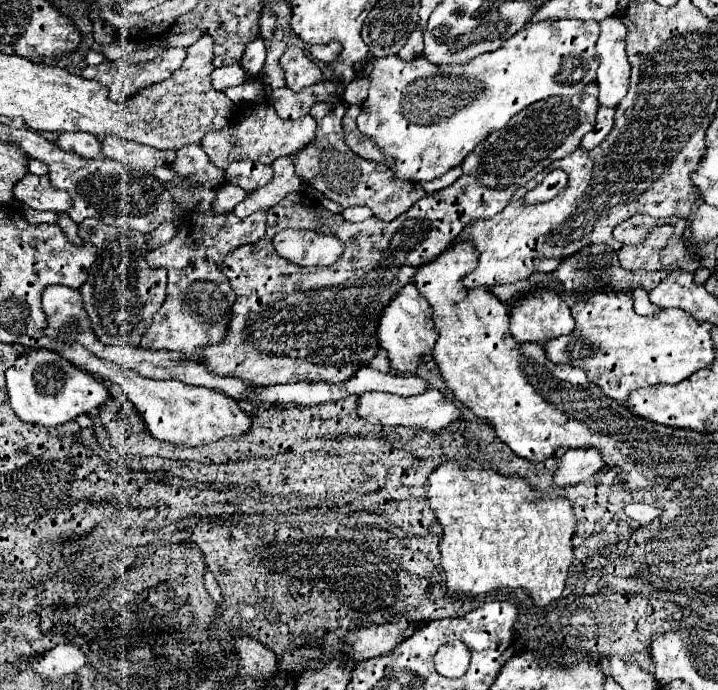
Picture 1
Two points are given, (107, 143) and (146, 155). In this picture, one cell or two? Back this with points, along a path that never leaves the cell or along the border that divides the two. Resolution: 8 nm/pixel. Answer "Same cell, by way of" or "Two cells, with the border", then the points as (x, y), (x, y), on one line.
Same cell, by way of (111, 142), (121, 155)

